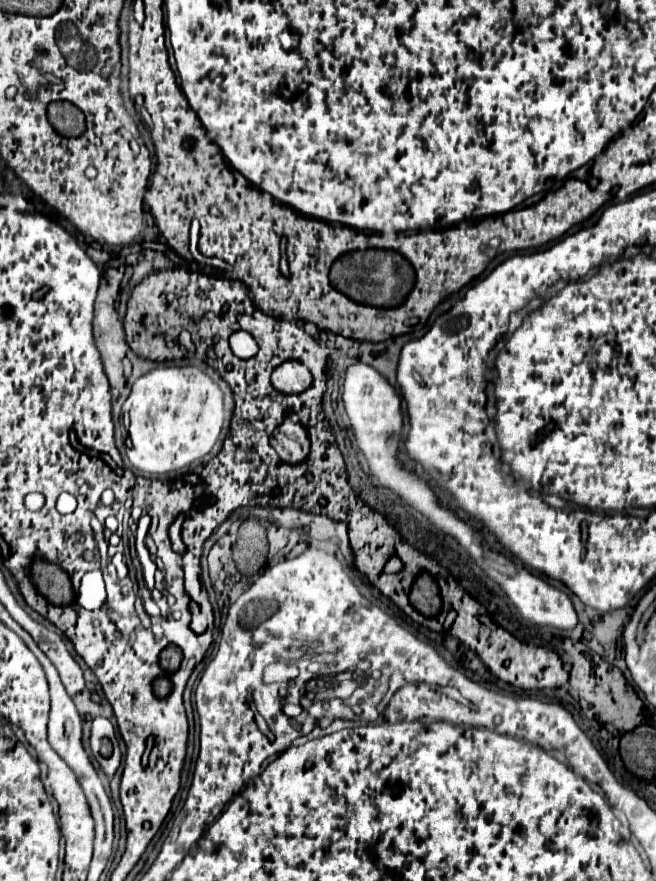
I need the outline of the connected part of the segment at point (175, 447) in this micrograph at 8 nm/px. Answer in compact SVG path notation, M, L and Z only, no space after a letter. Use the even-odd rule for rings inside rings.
M186 357L175 363L159 363L132 385L132 393L122 407L127 412L122 422L126 429L129 427L132 439L132 449L126 452L131 469L146 478L174 480L207 463L222 449L234 406L228 384L204 361Z

